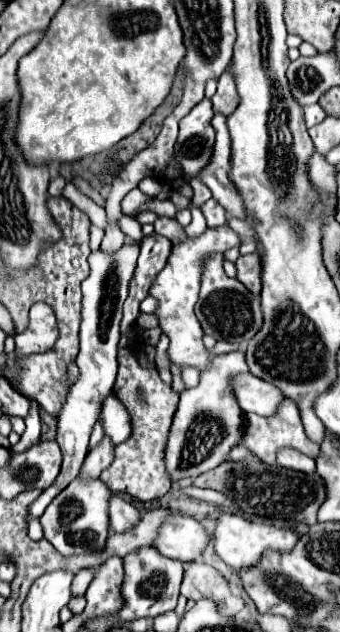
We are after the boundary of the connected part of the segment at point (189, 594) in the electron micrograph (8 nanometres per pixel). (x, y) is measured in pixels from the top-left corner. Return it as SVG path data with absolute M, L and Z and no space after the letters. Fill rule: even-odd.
M198 561L184 565L182 595L194 601L214 599L222 615L236 615L244 607L242 597L232 593L230 583L220 575L220 571Z

